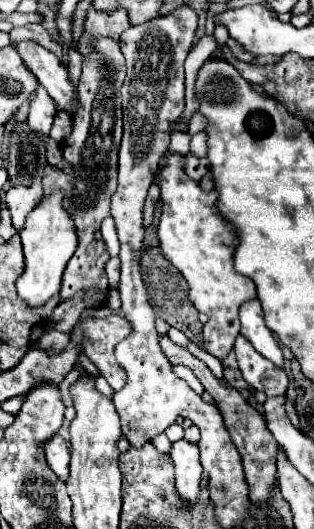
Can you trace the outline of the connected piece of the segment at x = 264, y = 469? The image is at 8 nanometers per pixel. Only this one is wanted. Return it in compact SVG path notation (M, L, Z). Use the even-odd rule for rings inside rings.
M167 334L159 336L159 344L161 344L161 350L163 350L163 354L167 356L167 360L171 364L183 364L189 370L193 370L193 374L201 380L201 384L205 386L205 390L215 398L217 408L221 410L221 414L225 418L227 432L231 434L231 440L235 442L235 446L237 446L237 450L239 450L239 454L243 458L245 478L247 478L247 484L249 484L249 498L255 504L263 504L263 500L267 500L267 496L271 496L271 492L275 492L275 474L277 474L277 468L275 468L277 442L271 436L271 432L267 430L263 416L253 406L249 406L247 400L235 388L227 388L227 386L223 388L215 380L215 376L211 374L211 370L205 366L205 362L201 362L199 358L195 358L187 348L171 342L171 338Z

